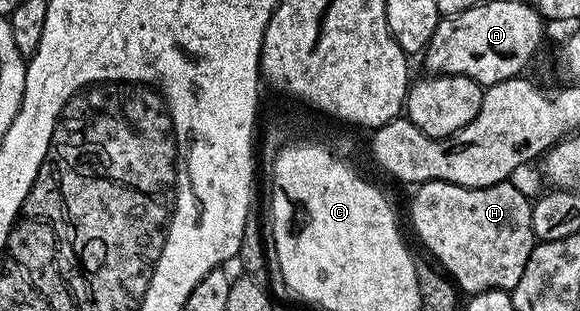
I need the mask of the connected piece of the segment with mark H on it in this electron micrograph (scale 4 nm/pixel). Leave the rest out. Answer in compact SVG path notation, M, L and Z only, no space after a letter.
M426 181L417 186L413 193L410 221L423 247L435 257L433 260L445 270L463 294L473 295L489 289L513 291L516 283L520 283L520 275L524 275L524 263L528 263L528 255L532 255L536 244L532 231L531 198L520 195L520 191L516 191L509 181L501 181L483 189L460 187L456 183L443 181Z

